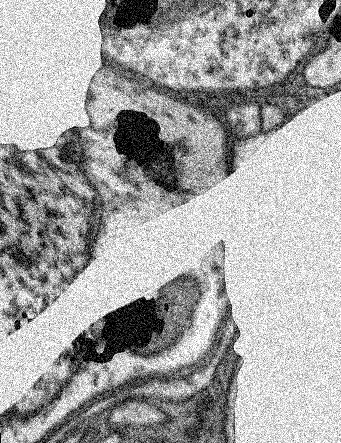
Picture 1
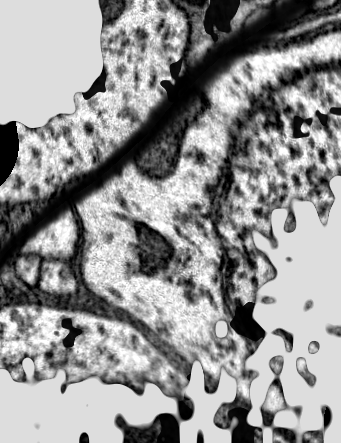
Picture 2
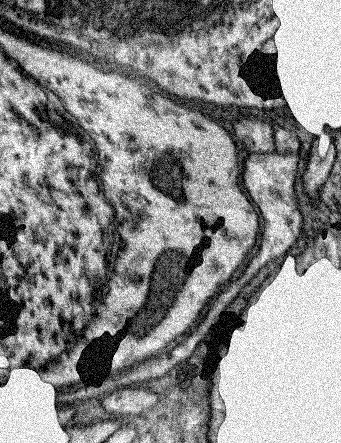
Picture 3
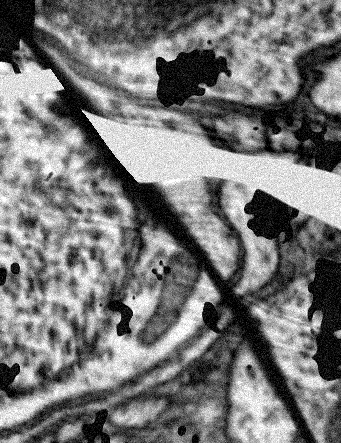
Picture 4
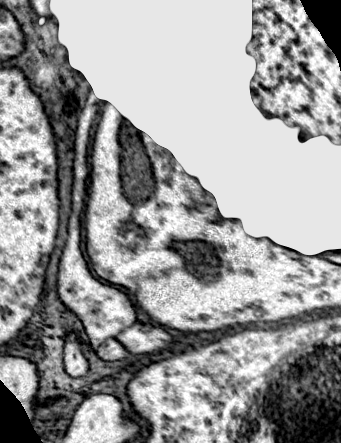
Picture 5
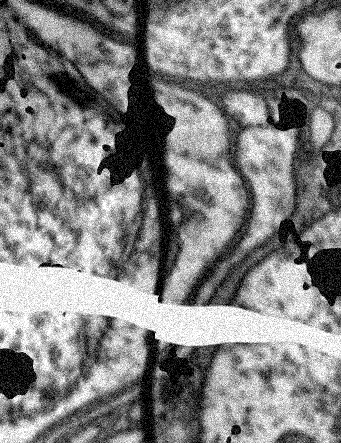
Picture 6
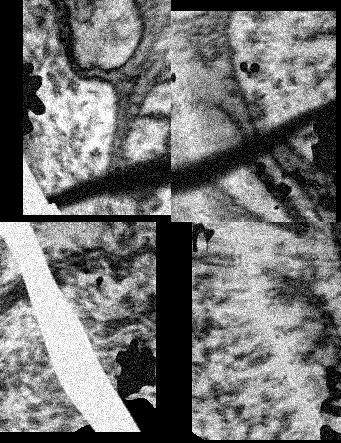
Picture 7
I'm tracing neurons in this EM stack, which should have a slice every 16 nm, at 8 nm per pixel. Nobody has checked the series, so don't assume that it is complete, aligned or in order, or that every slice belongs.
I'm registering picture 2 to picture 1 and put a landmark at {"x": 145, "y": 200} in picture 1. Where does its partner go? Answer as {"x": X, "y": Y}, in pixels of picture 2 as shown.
{"x": 165, "y": 214}

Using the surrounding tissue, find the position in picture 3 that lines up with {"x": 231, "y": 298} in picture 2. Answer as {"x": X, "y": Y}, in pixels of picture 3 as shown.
{"x": 87, "y": 143}

